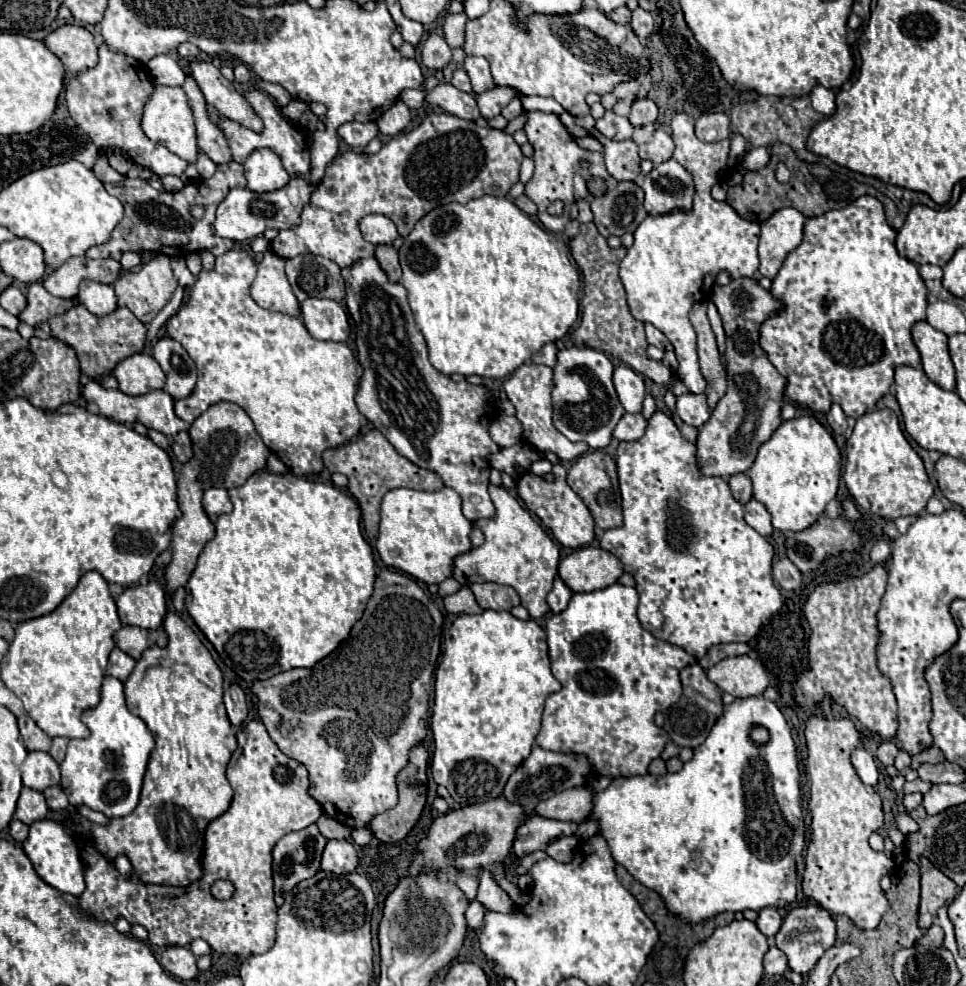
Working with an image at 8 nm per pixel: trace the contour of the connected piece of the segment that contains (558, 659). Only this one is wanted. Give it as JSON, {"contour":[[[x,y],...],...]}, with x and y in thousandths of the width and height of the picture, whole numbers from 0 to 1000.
{"contour":[[[634,592],[617,600],[594,602],[588,617],[580,623],[571,623],[565,631],[571,684],[582,694],[582,700],[565,708],[561,738],[555,753],[573,763],[607,765],[621,787],[665,787],[671,783],[671,775],[685,765],[692,753],[692,744],[677,734],[677,724],[702,712],[706,706],[702,682],[718,671],[706,657],[683,651],[669,641],[660,631],[658,617],[658,596]]]}

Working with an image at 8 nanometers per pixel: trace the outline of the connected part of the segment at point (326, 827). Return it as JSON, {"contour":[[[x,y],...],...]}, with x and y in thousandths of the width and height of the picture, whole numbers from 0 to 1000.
{"contour":[[[333,826],[327,836],[329,836],[335,850],[350,850],[350,852],[358,850],[358,836],[354,836],[354,834],[337,828],[337,826]]]}

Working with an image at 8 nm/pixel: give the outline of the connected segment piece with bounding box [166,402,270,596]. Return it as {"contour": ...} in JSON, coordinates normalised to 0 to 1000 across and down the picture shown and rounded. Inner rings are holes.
{"contour":[[[226,408],[205,422],[197,432],[197,444],[201,452],[201,465],[188,473],[184,483],[184,511],[188,525],[178,533],[178,570],[172,574],[172,594],[178,604],[186,594],[193,594],[197,582],[203,576],[205,562],[215,552],[215,548],[222,546],[222,531],[213,525],[207,511],[213,493],[248,493],[257,485],[255,471],[259,469],[259,479],[263,481],[275,473],[275,465],[280,462],[280,456],[275,456],[271,444],[263,436],[259,422],[240,408]]]}

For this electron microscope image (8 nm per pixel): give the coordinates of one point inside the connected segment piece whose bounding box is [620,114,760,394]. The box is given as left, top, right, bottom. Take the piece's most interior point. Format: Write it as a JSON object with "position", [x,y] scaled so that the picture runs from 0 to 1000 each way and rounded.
{"position":[686,277]}

